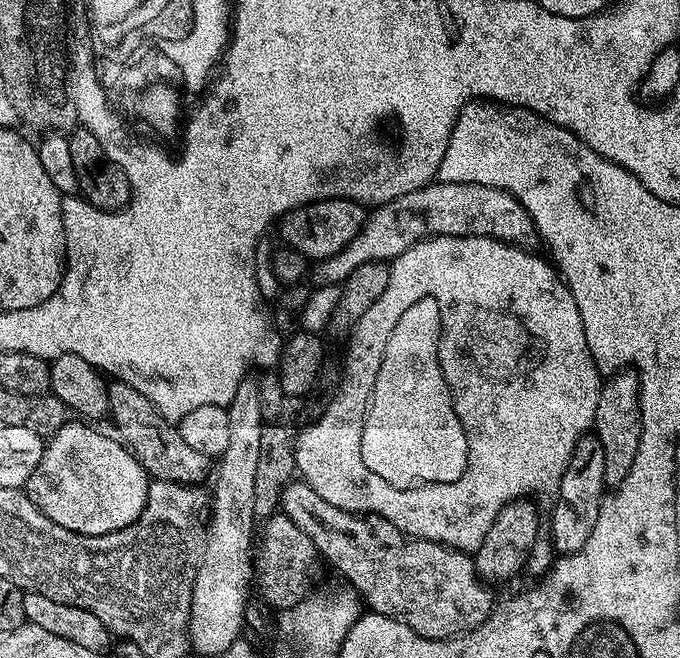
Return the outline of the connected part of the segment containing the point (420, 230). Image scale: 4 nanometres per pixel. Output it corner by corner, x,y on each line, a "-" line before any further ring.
433,182
423,188
415,188
410,194
402,194
393,200
373,207
364,221
362,230
338,254
319,261
311,269
312,284
343,285
344,280
358,266
368,262
383,264
401,259
416,243
429,238
471,238
482,236
485,241
500,240
503,244
532,246
538,233
527,210
516,197
497,188
481,184
441,184

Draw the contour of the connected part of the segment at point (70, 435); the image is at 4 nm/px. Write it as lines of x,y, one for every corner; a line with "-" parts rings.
88,422
64,424
47,437
42,462
30,474
26,491
50,522
83,536
110,534
130,526
145,506
150,477
115,435
103,436

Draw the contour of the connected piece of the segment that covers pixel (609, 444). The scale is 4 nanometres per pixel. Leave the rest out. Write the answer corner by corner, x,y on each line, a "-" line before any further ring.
621,370
601,385
597,418
592,430
603,448
606,485
610,488
619,487
634,464
642,430
640,381
635,371

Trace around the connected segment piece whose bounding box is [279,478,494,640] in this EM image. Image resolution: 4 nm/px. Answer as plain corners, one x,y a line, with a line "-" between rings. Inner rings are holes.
301,478
293,479
292,483
282,490
279,511
286,518
290,518
290,522
294,522
294,526
298,526
298,530
302,530
306,538
310,538
310,542
314,542
314,546
327,563
329,560
352,583
349,584
351,591
355,592
367,607
369,604
376,611
373,613
377,617
400,620
410,626
410,630
431,640
450,640
453,636
473,632
486,622
492,612
493,589
481,580
476,572
476,561
469,553
426,538
412,537
384,517
347,512
332,506

